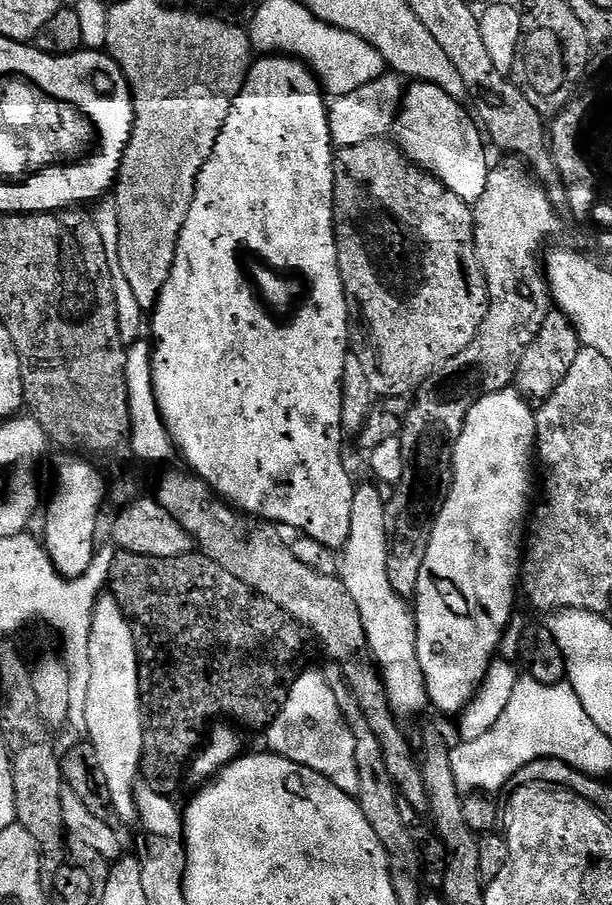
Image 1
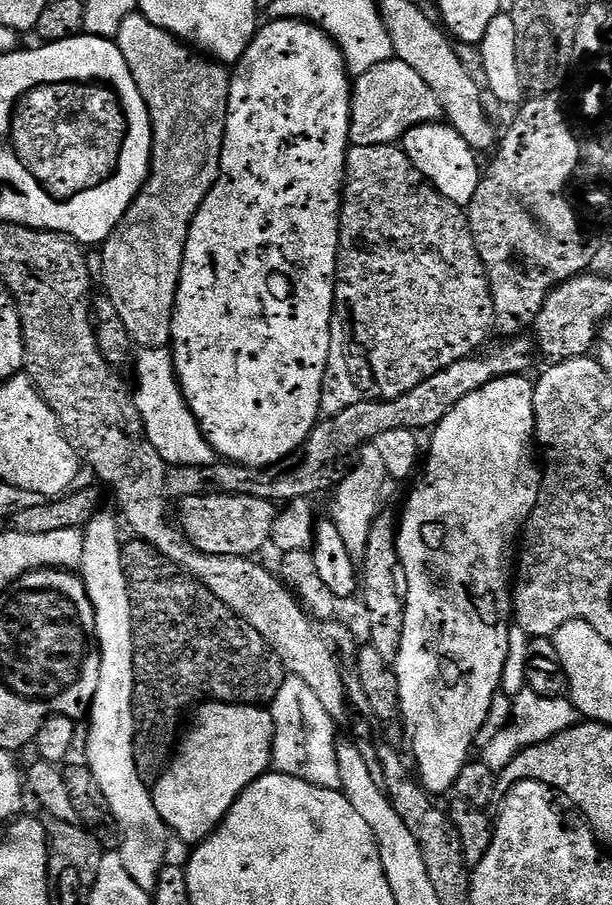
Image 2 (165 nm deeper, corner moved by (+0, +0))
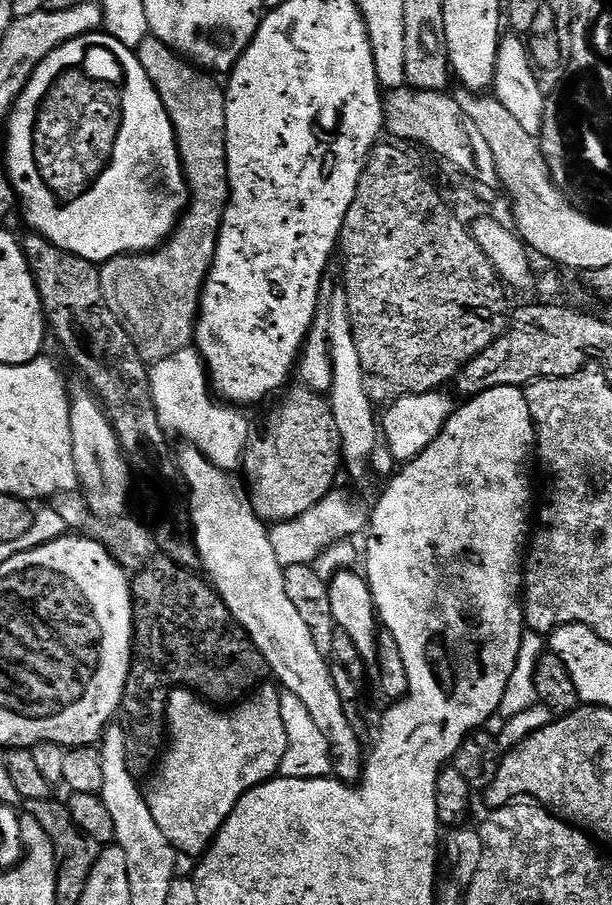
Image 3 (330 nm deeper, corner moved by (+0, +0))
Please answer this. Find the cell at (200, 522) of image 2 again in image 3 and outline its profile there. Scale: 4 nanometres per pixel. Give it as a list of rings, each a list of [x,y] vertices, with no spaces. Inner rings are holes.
[[[289,387],[279,397],[281,400],[273,406],[264,429],[253,431],[244,447],[242,473],[248,479],[246,495],[257,516],[272,526],[317,506],[337,483],[336,475],[342,472],[340,435],[338,426],[334,426],[331,406],[321,393],[297,387]]]

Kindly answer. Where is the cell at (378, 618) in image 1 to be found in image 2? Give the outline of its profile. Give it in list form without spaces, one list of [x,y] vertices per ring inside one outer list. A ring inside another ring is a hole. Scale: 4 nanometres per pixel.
[[[375,442],[365,444],[355,457],[354,463],[345,472],[343,480],[336,485],[334,497],[336,505],[332,508],[331,521],[338,526],[342,534],[342,542],[346,542],[346,550],[350,550],[353,561],[363,561],[368,549],[370,530],[374,526],[376,517],[381,515],[380,495],[384,492],[384,483],[389,483],[390,477],[386,465],[382,462],[380,451]]]

